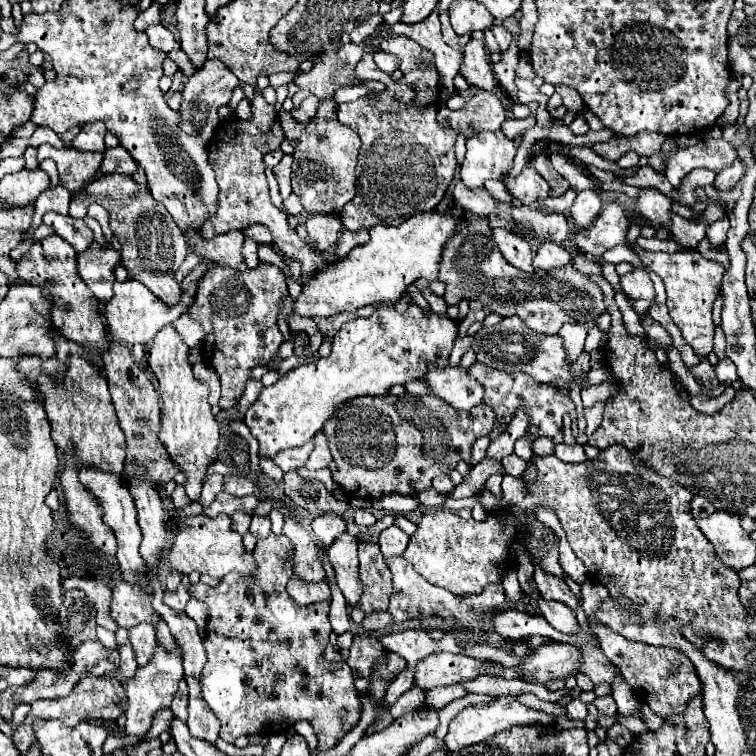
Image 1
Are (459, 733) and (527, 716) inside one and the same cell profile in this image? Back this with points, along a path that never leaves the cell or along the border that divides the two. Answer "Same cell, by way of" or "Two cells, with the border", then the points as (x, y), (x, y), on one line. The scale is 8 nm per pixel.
Same cell, by way of (461, 731)

